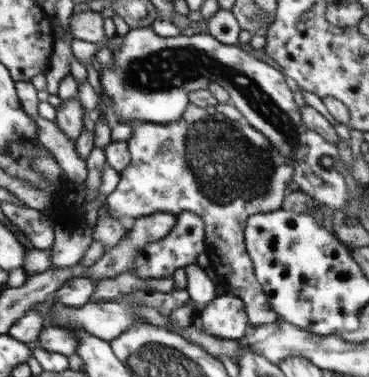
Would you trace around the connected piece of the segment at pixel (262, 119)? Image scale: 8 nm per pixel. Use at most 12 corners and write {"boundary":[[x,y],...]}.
{"boundary":[[133,28],[101,69],[112,123],[180,120],[217,83],[293,182],[351,202],[339,150],[303,123],[285,76],[209,33]]}

